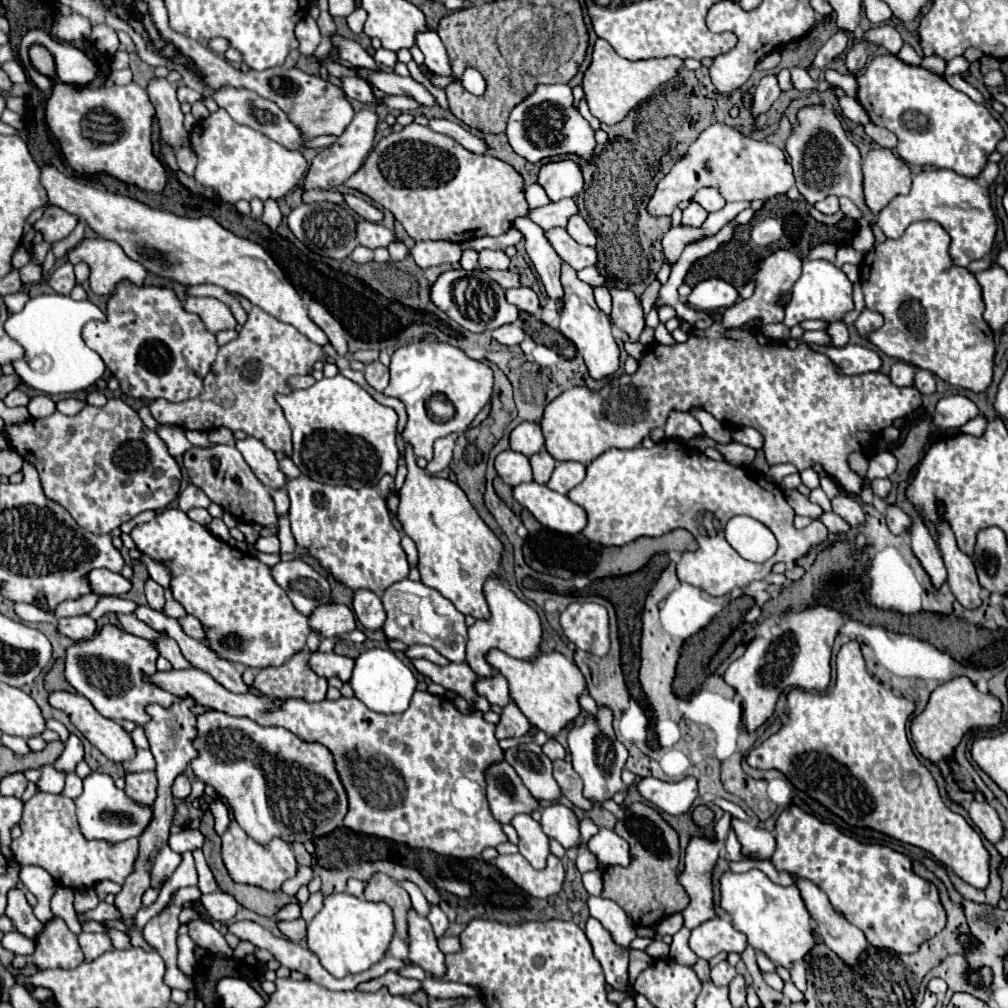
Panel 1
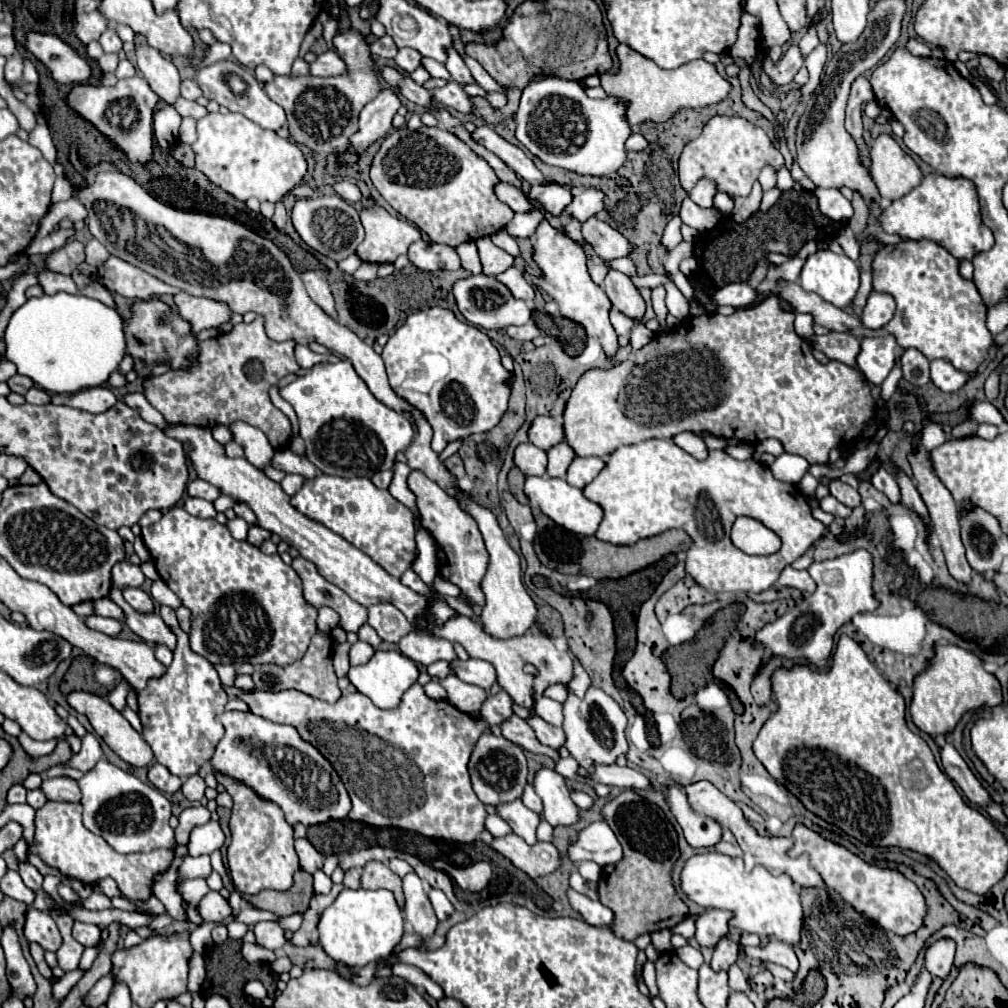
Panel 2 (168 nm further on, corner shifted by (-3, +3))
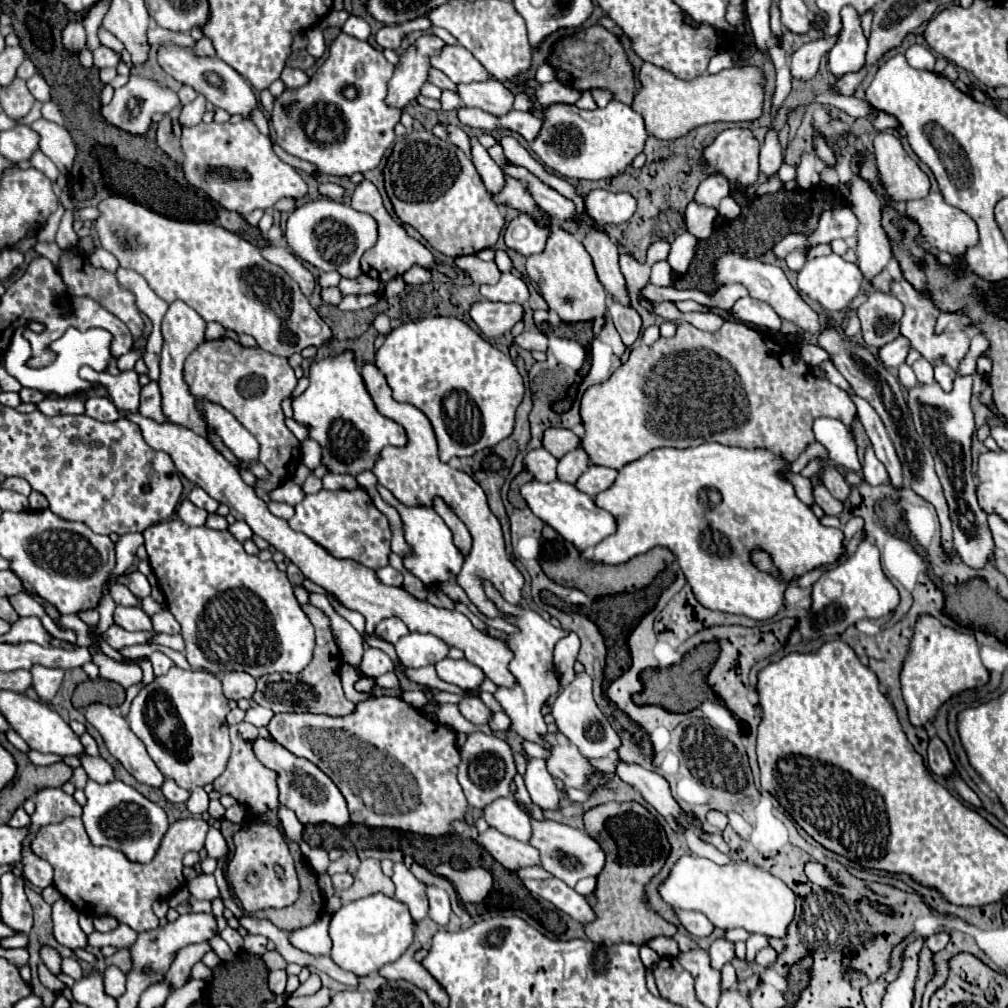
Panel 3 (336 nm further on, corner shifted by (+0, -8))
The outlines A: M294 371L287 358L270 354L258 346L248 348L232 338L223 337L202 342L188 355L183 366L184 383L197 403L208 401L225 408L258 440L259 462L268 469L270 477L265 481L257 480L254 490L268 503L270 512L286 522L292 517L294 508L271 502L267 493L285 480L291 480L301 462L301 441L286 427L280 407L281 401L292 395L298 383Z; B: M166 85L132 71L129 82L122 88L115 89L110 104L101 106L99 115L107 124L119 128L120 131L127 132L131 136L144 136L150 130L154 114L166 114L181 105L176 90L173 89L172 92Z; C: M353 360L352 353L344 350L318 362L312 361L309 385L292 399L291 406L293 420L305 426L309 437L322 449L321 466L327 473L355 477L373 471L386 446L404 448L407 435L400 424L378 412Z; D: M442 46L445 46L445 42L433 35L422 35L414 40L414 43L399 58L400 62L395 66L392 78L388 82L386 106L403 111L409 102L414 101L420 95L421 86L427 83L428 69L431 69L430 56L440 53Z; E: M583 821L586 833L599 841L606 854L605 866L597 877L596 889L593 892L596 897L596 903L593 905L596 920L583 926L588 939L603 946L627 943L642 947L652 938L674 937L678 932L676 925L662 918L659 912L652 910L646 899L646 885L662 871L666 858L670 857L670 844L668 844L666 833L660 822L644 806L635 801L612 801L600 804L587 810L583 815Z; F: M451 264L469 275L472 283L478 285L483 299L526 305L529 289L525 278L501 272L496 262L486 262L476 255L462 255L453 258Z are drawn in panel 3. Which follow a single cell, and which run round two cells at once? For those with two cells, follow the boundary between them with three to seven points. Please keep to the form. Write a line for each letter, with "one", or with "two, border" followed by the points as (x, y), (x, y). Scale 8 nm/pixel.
A: one
B: one
C: one
D: one
E: one
F: two, border (503, 272), (495, 283), (478, 286)

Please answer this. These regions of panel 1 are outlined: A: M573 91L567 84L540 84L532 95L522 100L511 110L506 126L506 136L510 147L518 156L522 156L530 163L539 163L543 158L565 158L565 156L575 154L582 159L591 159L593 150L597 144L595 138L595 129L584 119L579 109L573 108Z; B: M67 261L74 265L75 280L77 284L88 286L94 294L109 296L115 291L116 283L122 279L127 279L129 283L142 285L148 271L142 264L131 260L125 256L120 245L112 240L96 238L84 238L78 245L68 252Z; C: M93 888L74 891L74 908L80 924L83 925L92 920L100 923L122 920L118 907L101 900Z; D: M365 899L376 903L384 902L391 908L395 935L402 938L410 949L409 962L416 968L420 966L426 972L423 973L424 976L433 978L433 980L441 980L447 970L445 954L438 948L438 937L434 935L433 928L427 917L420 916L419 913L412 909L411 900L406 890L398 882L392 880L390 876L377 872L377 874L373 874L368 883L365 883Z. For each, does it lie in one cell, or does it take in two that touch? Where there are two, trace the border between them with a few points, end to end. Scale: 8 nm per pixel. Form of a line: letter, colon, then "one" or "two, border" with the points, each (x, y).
A: one
B: two, border (74, 265), (79, 261), (86, 264), (89, 270), (88, 285)
C: two, border (101, 900), (93, 907), (77, 915)
D: two, border (411, 909), (407, 913), (407, 943)

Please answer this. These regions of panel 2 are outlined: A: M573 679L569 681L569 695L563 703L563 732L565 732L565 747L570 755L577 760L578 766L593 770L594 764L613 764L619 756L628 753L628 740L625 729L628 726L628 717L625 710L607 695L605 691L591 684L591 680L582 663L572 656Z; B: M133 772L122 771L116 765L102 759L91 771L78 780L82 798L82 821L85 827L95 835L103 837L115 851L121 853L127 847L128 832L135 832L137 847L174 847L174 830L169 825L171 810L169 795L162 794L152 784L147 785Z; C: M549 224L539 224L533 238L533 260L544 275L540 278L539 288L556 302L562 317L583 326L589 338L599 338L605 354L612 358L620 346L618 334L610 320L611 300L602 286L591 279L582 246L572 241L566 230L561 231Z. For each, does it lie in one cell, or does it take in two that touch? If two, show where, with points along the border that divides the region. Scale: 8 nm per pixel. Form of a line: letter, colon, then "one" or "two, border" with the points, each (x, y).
A: two, border (591, 684), (581, 697), (575, 692), (569, 692)
B: one
C: one

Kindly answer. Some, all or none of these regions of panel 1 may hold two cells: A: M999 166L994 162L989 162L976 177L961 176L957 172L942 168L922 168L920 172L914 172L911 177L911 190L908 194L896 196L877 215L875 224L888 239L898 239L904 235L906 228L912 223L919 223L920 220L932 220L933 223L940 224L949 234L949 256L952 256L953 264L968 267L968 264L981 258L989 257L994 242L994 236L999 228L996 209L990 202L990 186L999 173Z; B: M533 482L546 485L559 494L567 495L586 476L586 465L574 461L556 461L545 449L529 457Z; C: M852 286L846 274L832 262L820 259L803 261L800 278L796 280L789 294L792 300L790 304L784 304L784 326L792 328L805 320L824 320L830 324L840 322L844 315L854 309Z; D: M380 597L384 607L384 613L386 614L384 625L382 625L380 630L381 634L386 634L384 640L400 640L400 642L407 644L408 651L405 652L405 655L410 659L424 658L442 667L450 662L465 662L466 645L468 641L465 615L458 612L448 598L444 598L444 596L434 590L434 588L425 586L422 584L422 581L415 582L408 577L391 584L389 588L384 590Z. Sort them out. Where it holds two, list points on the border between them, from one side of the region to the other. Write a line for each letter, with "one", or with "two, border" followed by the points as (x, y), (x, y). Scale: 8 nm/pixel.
A: one
B: two, border (557, 461), (551, 473), (545, 484)
C: one
D: two, border (408, 647), (414, 644), (425, 644), (433, 647), (450, 661)

